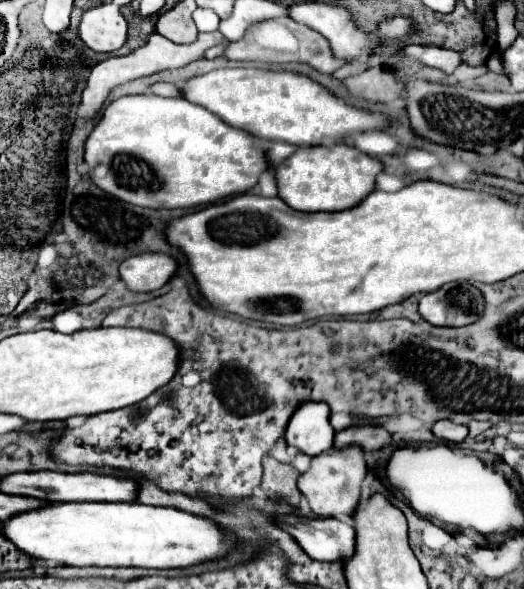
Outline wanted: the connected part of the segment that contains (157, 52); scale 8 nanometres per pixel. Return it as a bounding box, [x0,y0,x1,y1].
[80,31,226,117]

